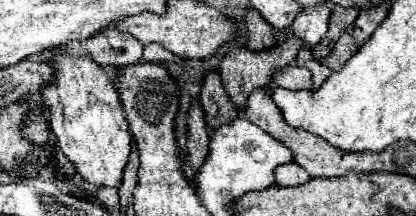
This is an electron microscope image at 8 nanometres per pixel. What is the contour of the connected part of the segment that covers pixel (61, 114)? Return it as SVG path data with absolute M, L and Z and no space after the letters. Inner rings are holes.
M58 55L52 69L56 75L54 85L46 85L42 89L42 101L50 109L50 129L58 139L58 147L74 163L76 173L84 181L92 185L118 187L130 155L132 133L124 119L112 77L90 57L70 59L68 55Z

